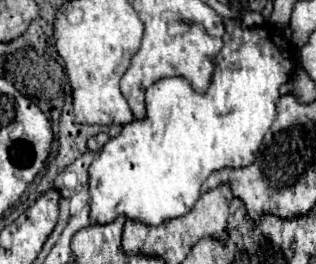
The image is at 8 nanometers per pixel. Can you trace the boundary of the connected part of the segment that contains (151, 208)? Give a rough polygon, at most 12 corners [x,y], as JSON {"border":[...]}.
{"border":[[226,20],[206,94],[146,90],[90,166],[98,224],[184,216],[252,164],[296,50]]}

